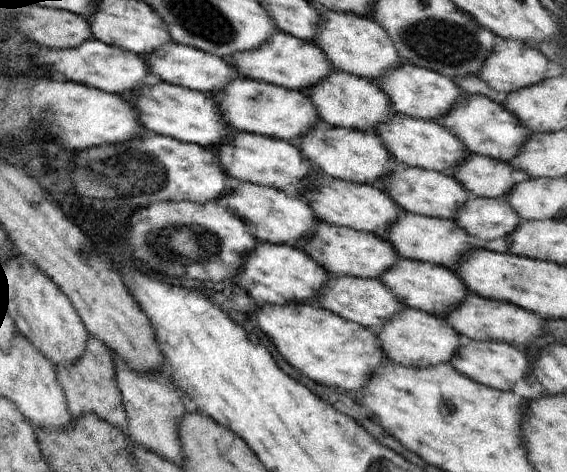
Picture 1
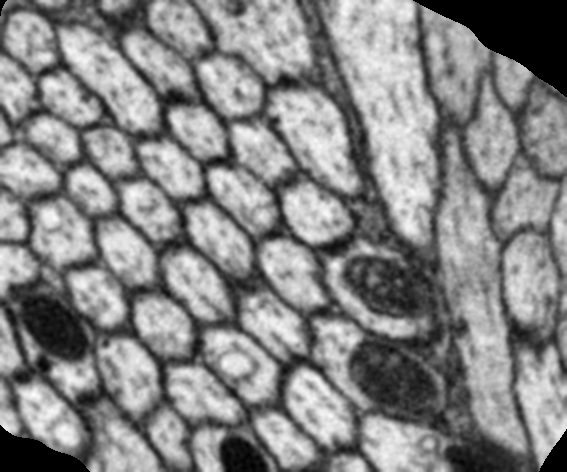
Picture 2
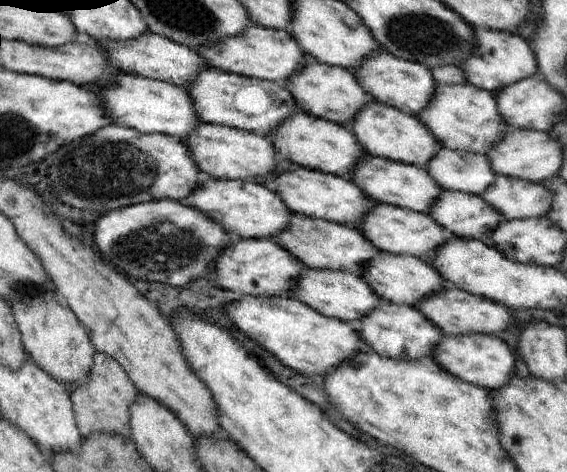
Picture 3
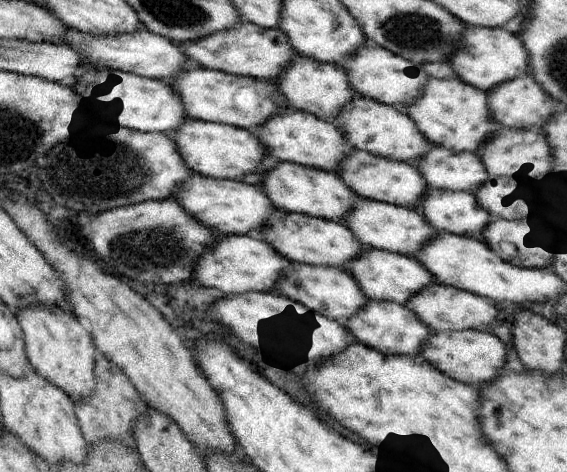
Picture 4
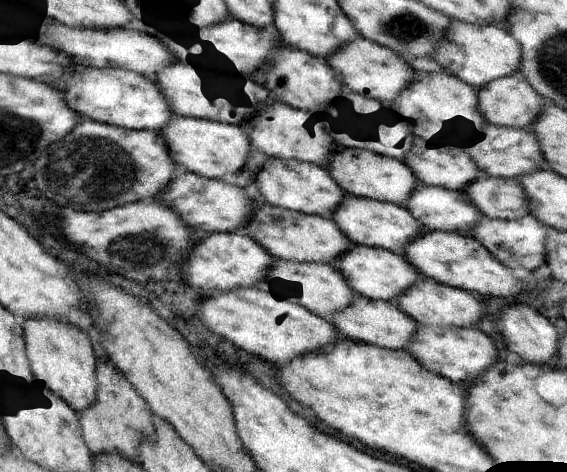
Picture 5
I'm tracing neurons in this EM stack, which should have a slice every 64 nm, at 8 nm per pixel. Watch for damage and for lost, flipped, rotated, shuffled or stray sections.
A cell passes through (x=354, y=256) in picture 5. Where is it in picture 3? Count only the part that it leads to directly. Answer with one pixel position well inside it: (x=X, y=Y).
(x=405, y=280)

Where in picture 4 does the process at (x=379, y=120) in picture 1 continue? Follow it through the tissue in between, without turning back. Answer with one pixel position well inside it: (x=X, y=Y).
(x=320, y=89)

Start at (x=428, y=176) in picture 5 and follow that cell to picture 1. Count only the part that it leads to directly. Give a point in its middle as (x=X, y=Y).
(x=483, y=177)

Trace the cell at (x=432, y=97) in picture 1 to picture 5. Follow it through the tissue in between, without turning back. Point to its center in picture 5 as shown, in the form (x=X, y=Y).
(x=362, y=65)

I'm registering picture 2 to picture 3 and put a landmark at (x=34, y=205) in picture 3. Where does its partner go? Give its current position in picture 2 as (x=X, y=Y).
(x=480, y=393)

